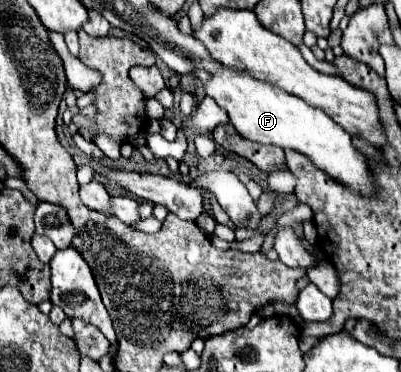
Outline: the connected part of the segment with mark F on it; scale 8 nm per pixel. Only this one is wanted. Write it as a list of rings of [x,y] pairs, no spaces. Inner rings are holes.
[[[222,66],[210,80],[204,84],[206,94],[216,100],[220,108],[228,112],[230,124],[244,136],[246,140],[260,144],[274,144],[280,148],[292,148],[312,160],[316,168],[326,172],[336,182],[344,184],[352,192],[358,194],[376,194],[376,182],[366,158],[354,150],[352,136],[340,128],[332,118],[328,118],[318,108],[312,108],[302,98],[292,96],[268,82],[254,80],[246,72],[238,72],[234,68]]]

